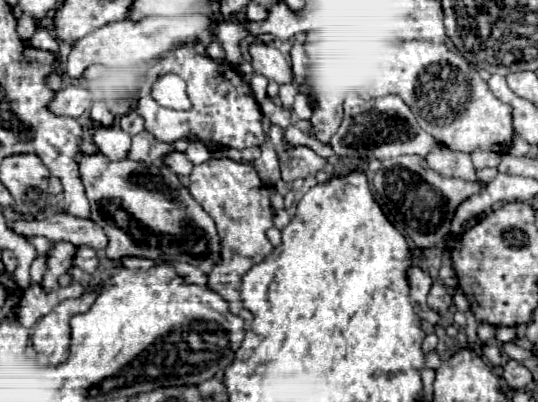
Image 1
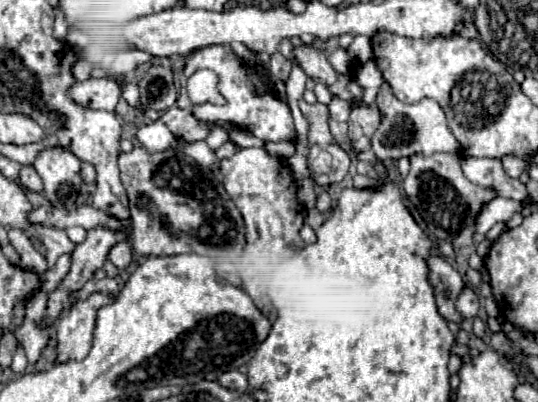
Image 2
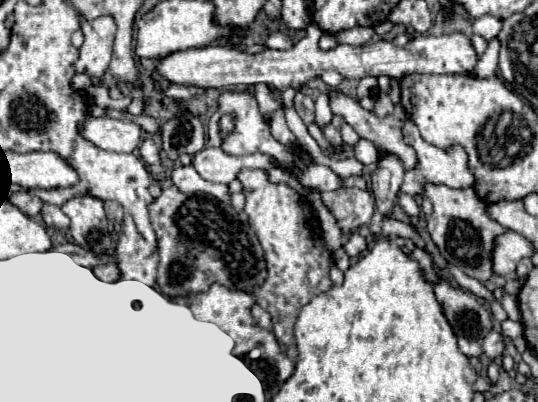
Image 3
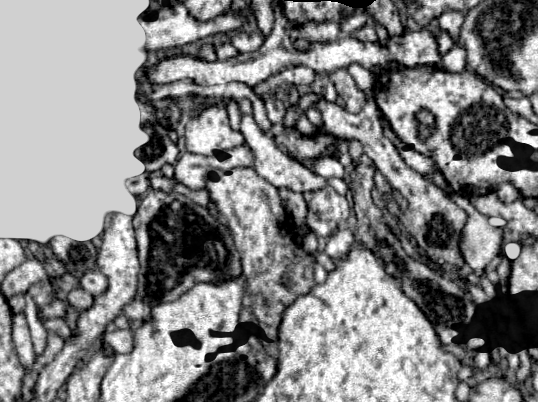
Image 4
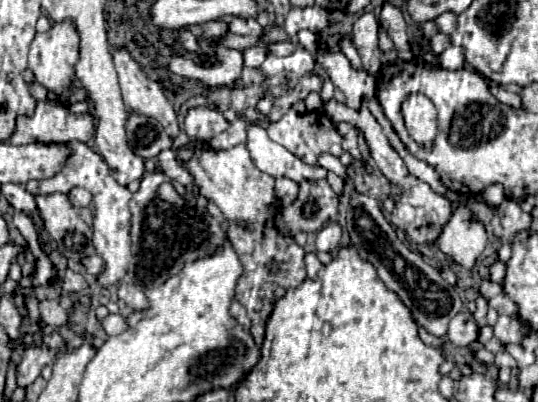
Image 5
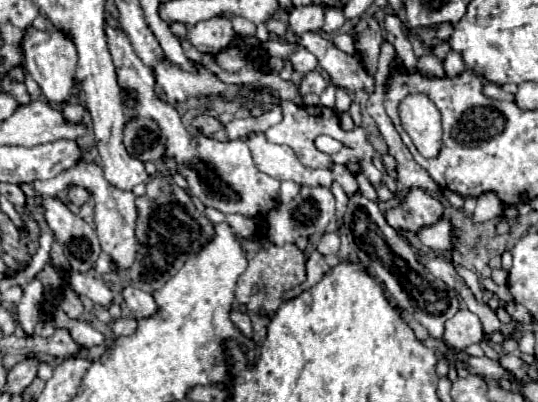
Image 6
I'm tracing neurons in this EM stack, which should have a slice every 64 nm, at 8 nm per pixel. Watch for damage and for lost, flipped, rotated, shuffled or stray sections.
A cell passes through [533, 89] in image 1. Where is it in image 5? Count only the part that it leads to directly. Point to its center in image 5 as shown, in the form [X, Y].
[536, 99]

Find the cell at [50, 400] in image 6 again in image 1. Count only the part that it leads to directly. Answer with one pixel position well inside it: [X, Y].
[51, 340]

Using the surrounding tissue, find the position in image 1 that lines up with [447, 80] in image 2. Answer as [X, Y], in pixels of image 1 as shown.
[411, 78]

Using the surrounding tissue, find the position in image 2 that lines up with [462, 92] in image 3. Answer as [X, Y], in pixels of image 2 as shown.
[437, 54]

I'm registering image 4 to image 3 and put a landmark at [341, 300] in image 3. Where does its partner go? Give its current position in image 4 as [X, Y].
[322, 297]

